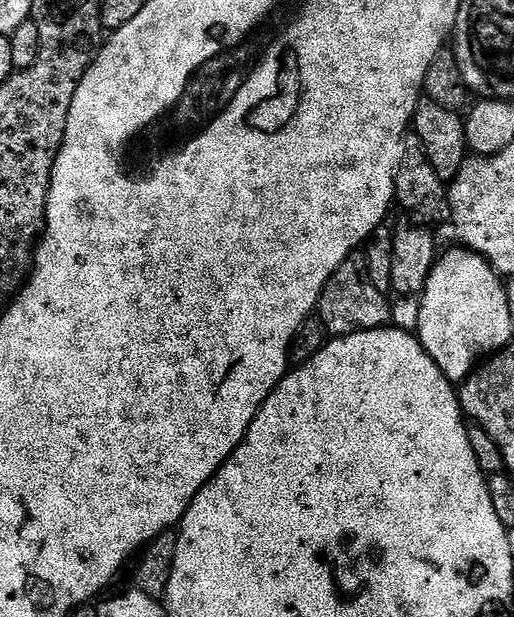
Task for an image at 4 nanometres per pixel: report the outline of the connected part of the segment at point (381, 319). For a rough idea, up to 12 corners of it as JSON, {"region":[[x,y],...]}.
{"region":[[363,255],[334,270],[318,318],[332,338],[382,328],[392,304]]}

